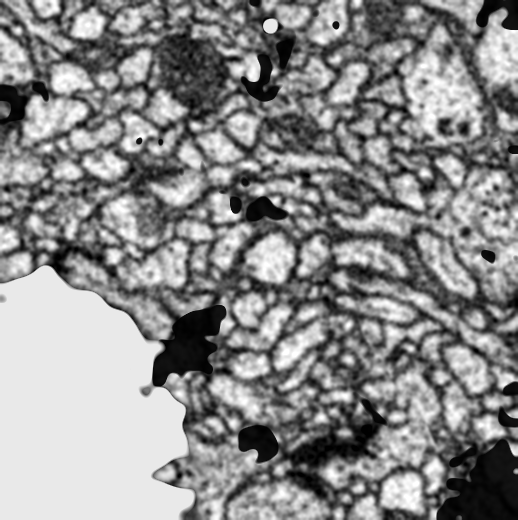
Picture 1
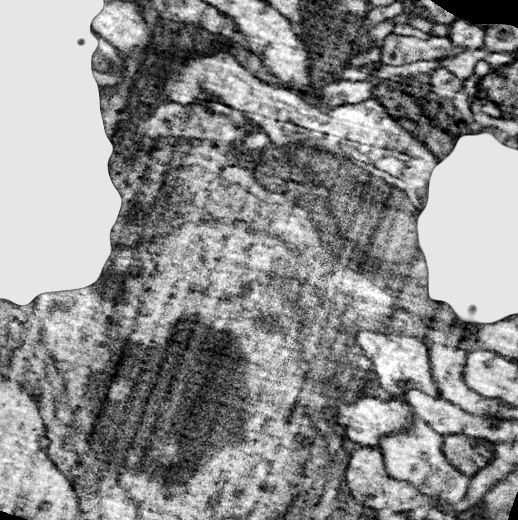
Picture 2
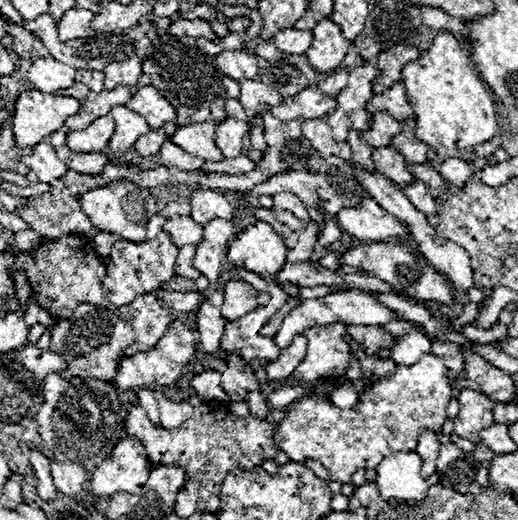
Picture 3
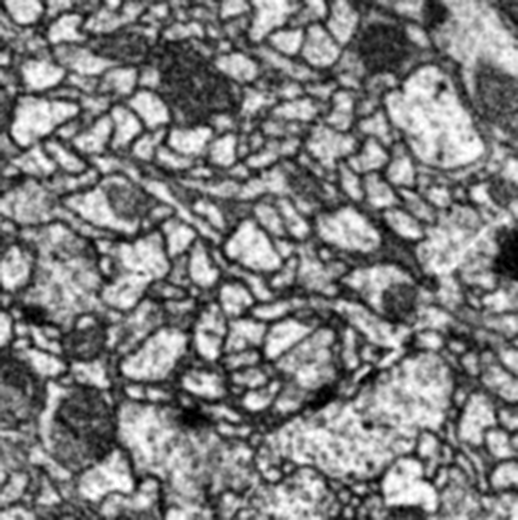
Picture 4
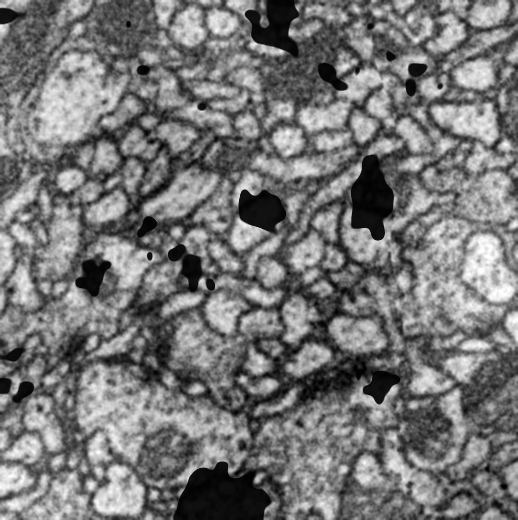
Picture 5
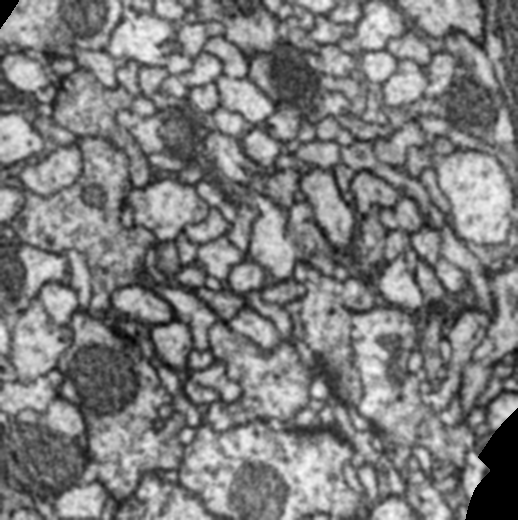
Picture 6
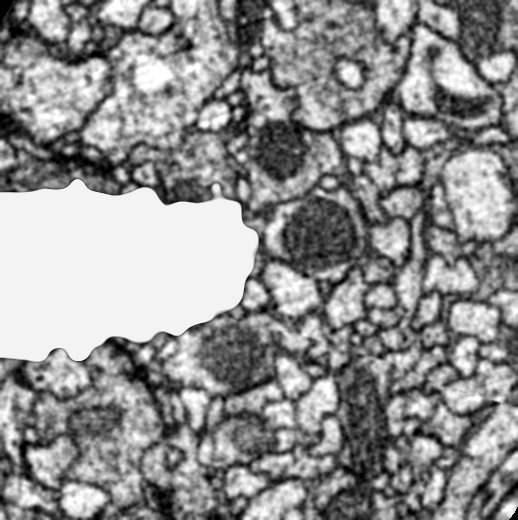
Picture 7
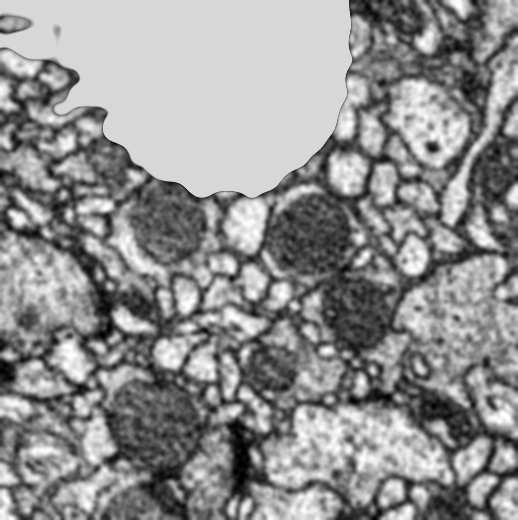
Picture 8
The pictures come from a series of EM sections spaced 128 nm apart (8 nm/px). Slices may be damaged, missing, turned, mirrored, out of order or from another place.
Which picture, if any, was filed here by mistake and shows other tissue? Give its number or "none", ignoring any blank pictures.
2

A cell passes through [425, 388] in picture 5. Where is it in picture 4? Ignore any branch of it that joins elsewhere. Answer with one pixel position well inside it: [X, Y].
[88, 349]

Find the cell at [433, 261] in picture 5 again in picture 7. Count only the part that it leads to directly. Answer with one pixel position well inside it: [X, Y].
[117, 418]

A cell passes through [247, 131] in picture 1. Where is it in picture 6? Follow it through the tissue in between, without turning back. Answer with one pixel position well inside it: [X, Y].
[259, 147]

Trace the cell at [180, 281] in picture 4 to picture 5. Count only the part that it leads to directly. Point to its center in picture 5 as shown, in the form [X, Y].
[334, 259]

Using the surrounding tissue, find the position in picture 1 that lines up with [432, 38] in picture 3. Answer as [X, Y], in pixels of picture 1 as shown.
[420, 34]

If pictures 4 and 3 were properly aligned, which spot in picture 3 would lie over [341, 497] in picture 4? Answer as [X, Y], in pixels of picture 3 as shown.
[338, 497]

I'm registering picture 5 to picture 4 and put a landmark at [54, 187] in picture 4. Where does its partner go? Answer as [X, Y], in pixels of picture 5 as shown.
[457, 188]

